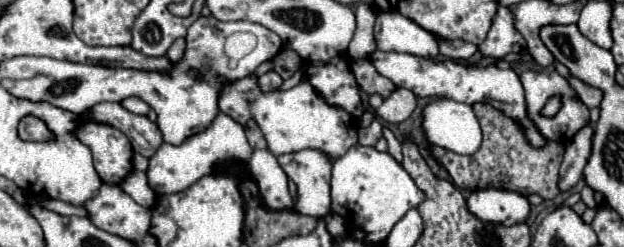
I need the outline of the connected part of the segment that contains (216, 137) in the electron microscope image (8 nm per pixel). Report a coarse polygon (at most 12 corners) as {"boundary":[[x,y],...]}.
{"boundary":[[219,113],[149,159],[149,187],[181,193],[227,159],[249,161],[245,127]]}

